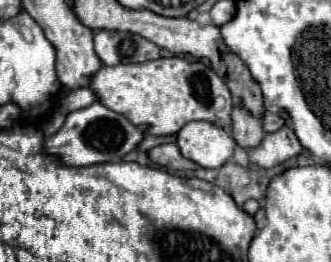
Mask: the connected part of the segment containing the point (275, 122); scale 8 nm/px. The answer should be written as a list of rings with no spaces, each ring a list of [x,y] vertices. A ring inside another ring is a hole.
[[[268,111],[266,117],[264,117],[264,123],[262,123],[264,131],[268,131],[268,133],[278,131],[278,129],[282,129],[284,125],[286,125],[286,119],[284,119],[280,113],[276,113],[276,111]]]

